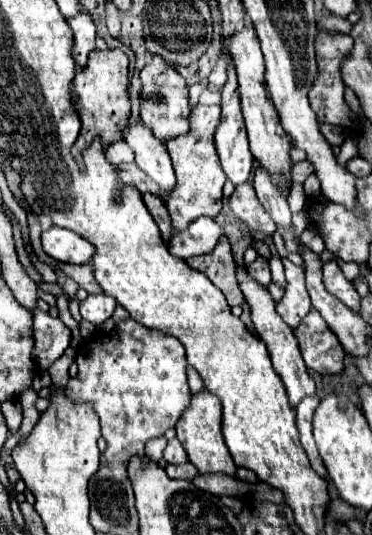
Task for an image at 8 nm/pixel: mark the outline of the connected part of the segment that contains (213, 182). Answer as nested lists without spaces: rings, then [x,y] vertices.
[[[196,105],[188,117],[190,131],[184,137],[166,141],[172,165],[176,171],[176,189],[166,197],[166,207],[172,217],[174,229],[186,229],[188,223],[206,215],[216,217],[222,208],[223,187],[226,177],[220,169],[220,159],[214,147],[214,131],[220,121],[220,105]]]

